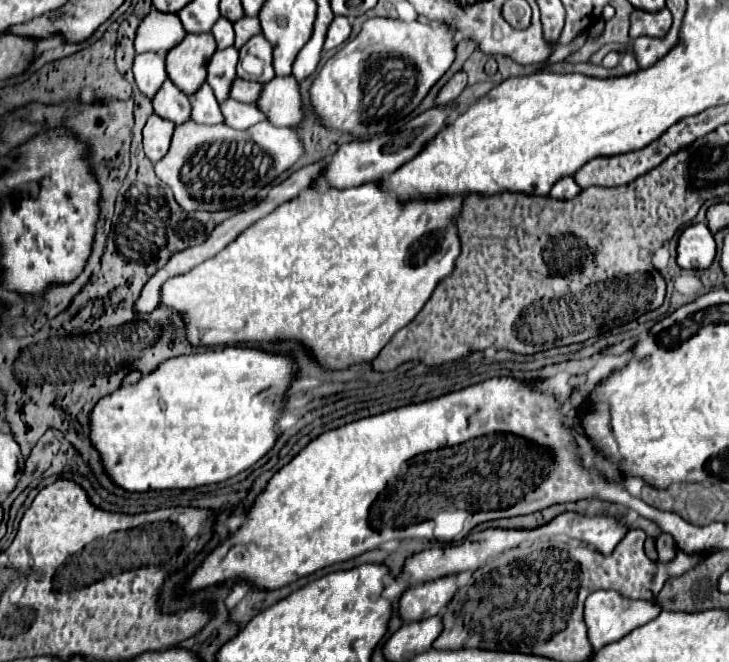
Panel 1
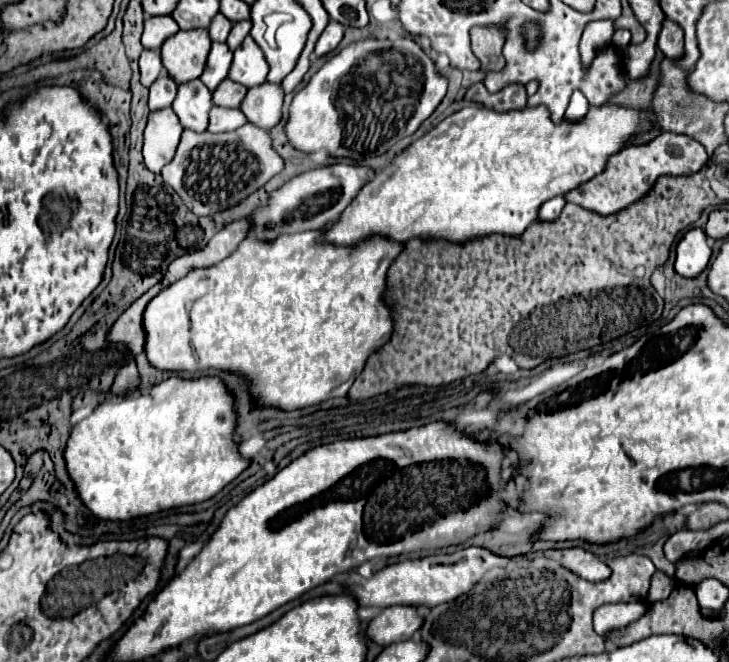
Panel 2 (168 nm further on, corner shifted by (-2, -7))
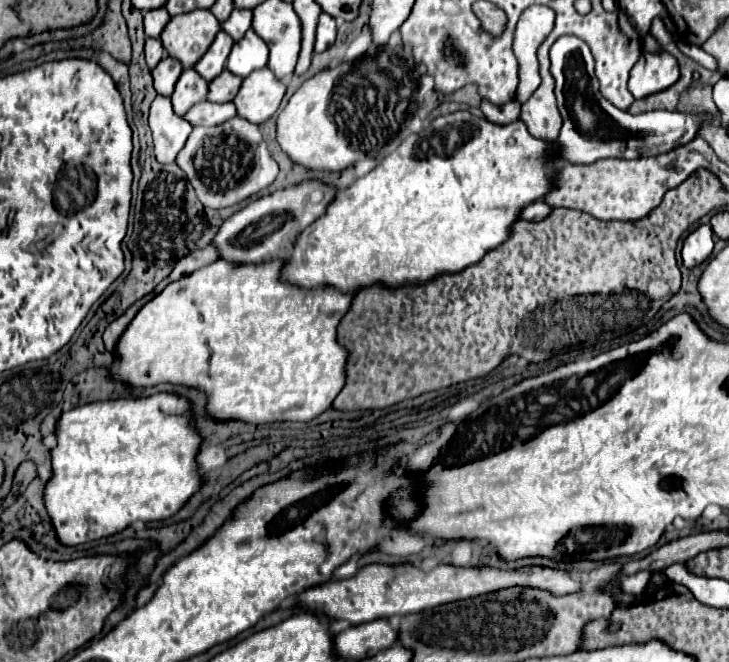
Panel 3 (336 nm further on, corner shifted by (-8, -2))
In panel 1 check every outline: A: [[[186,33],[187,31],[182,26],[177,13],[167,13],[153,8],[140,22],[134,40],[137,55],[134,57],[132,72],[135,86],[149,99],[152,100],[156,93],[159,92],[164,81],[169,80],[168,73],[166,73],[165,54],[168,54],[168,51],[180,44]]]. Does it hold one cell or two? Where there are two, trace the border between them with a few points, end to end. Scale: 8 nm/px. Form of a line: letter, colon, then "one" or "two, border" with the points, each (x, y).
A: two, border (137, 54), (146, 51), (162, 52), (164, 54)

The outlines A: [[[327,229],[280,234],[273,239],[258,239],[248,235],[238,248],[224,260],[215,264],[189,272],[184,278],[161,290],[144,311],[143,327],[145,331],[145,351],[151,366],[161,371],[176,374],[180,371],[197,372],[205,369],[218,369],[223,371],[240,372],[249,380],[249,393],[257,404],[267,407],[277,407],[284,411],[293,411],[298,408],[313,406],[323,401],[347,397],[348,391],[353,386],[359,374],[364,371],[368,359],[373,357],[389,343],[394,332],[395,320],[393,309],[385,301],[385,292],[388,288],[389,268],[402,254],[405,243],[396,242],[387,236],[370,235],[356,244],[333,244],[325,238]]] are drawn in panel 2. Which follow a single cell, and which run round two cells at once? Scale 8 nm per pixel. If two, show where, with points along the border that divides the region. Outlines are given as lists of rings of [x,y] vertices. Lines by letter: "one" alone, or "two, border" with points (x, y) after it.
A: one

